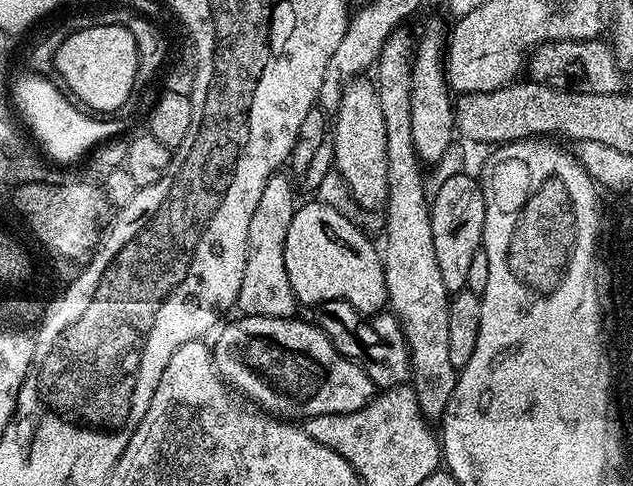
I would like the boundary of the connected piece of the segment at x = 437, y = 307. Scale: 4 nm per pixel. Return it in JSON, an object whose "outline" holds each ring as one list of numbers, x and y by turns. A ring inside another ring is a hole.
{"outline":[[400,27,393,30,387,37,385,47,381,51,378,61,373,66,373,77,377,82,379,90,379,102,381,103,381,115,385,115,385,137,388,139,388,195,385,202,385,210,387,209,387,250,382,250,383,258,383,274,385,275,385,283,387,284,387,305,390,312,399,318,400,325,403,326,403,333,407,336,407,346,411,351,411,369,413,372,413,388,417,395,417,403,421,407,423,416,428,419,442,418,444,411,447,409,449,399,455,390,457,380,457,371,453,367,452,360,449,359,449,307,451,306,449,294,445,287,445,282,441,279,441,267,437,267,437,251,433,251,433,227,431,226,431,207,429,204,429,189,423,186,423,169,419,157,415,154,413,147,413,119,411,118,411,63,413,60,413,37,406,33,406,28]]}

